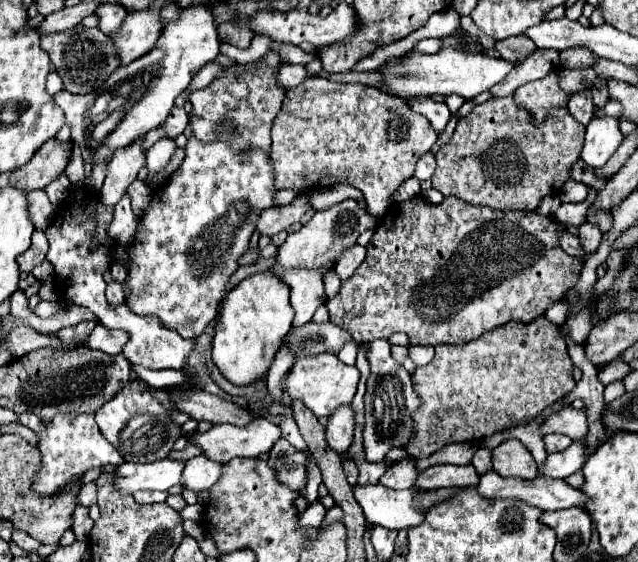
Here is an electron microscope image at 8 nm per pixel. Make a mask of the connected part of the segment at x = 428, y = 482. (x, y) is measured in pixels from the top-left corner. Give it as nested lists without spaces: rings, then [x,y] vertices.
[[[433,465],[425,469],[415,487],[419,489],[441,489],[441,487],[473,487],[479,481],[479,473],[475,473],[473,465]]]

